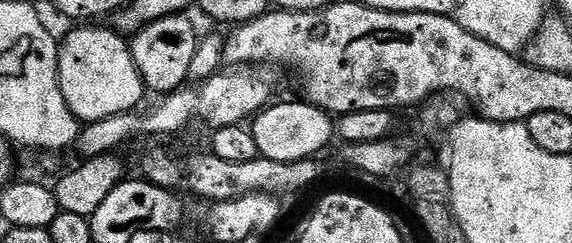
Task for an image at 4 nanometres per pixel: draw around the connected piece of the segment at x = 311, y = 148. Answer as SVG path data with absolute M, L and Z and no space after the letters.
M307 100L269 104L251 119L250 129L259 157L279 162L302 162L315 159L334 142L334 118L327 110Z

